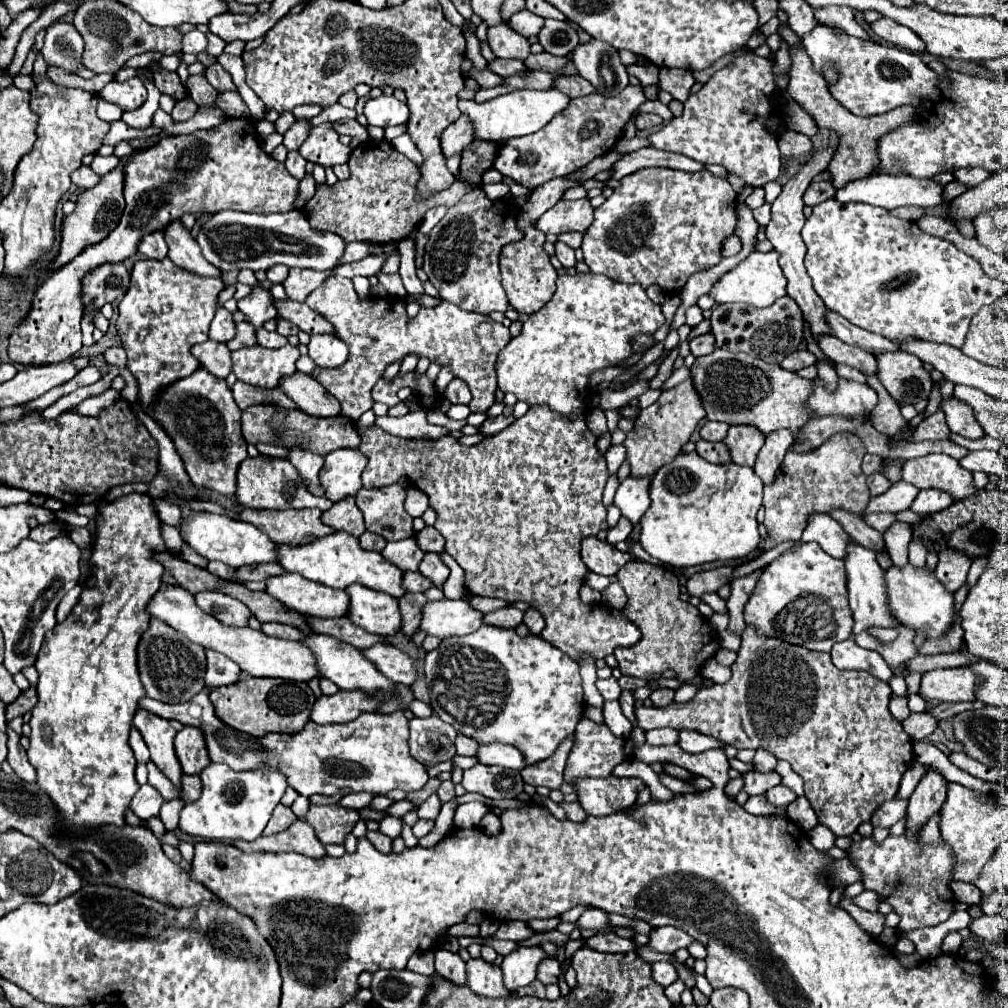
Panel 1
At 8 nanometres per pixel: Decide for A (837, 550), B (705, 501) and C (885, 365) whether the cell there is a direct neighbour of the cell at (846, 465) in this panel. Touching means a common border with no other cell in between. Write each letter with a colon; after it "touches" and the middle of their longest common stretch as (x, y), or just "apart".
A: touches (808, 520)
B: touches (762, 495)
C: apart

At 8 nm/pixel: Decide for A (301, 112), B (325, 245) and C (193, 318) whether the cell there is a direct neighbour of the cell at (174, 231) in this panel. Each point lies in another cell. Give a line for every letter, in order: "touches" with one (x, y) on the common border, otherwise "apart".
A: apart
B: touches (205, 258)
C: touches (190, 270)

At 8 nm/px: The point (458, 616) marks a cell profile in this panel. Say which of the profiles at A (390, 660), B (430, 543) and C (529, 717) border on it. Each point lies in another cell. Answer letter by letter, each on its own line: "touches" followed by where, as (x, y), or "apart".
A: apart
B: apart
C: touches (464, 635)

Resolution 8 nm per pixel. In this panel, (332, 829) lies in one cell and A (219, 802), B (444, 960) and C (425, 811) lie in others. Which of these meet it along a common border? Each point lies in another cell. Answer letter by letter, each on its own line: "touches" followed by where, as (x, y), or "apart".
A: apart
B: apart
C: apart

